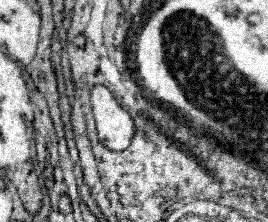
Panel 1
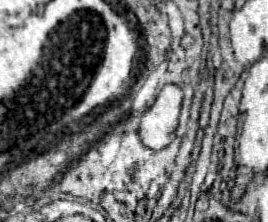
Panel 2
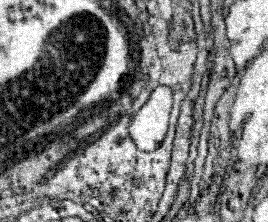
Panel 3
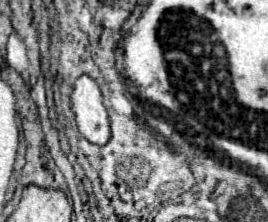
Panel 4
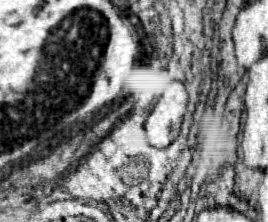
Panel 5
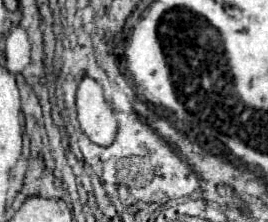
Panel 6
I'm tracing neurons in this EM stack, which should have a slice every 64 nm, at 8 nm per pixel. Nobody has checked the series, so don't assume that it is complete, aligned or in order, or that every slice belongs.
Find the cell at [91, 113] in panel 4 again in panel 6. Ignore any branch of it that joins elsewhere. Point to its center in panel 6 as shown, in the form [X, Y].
[96, 119]

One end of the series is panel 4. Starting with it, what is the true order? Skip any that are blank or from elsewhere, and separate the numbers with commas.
4, 6, 5, 2, 1, 3

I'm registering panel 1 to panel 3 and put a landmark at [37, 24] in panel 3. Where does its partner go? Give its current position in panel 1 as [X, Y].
[230, 24]

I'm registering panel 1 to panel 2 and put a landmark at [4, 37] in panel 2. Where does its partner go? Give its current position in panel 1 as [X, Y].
[263, 37]

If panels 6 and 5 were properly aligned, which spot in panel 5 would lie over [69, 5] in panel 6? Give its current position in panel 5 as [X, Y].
[198, 5]

